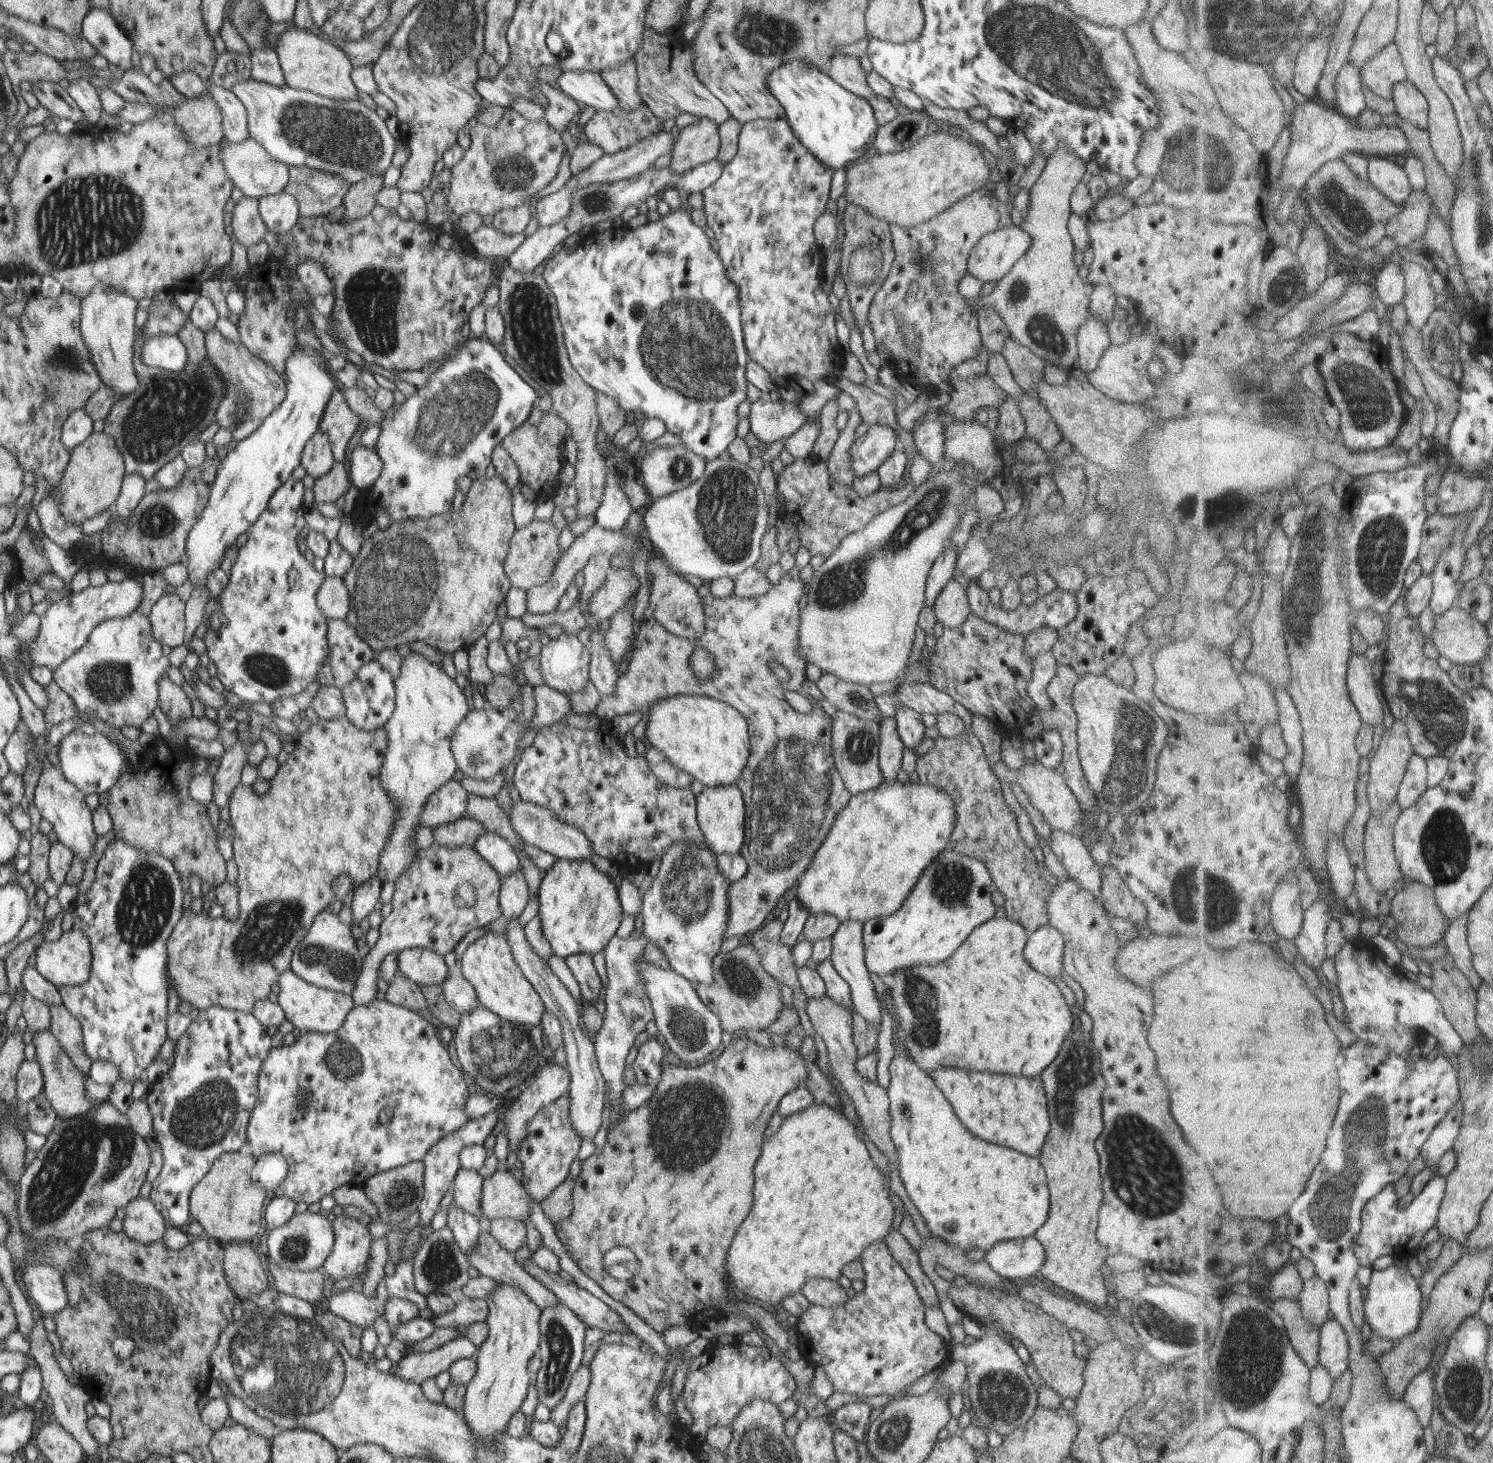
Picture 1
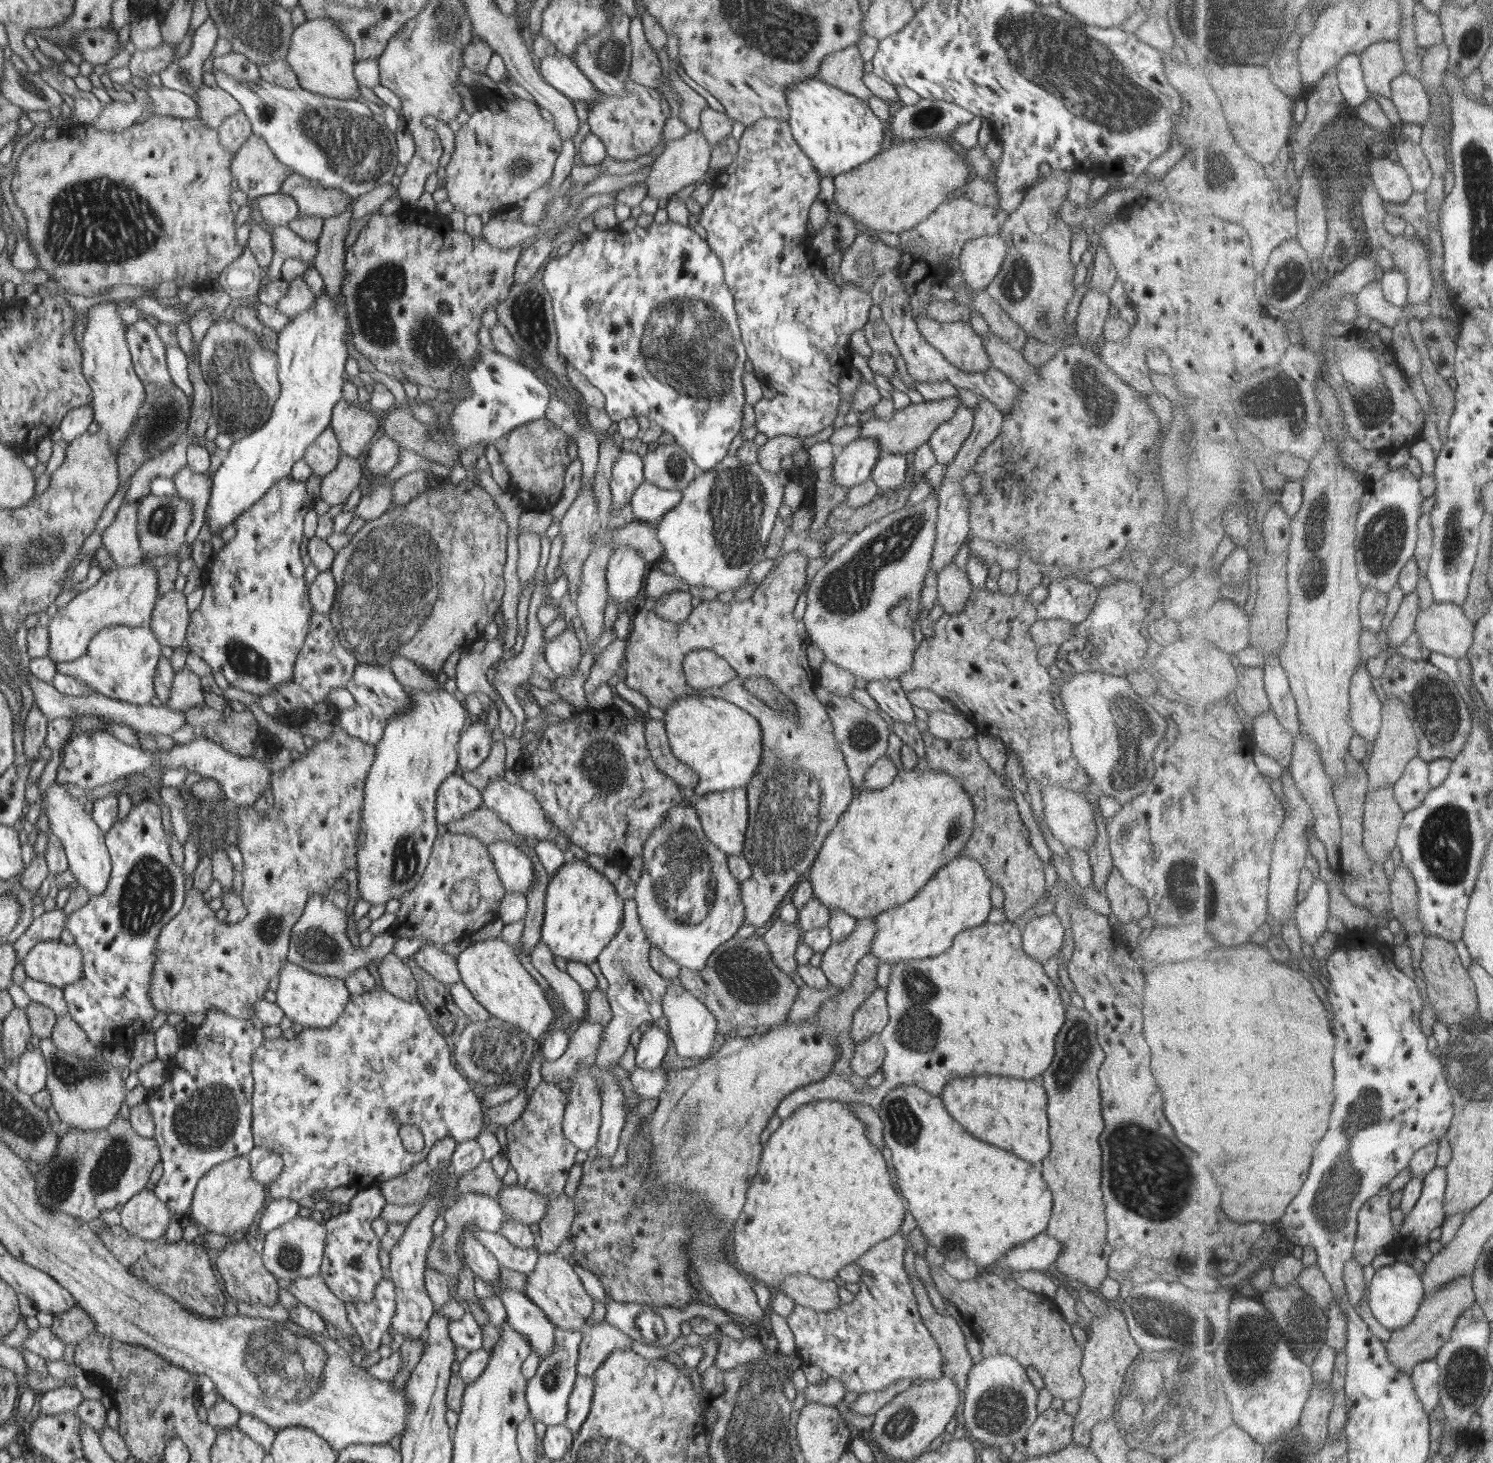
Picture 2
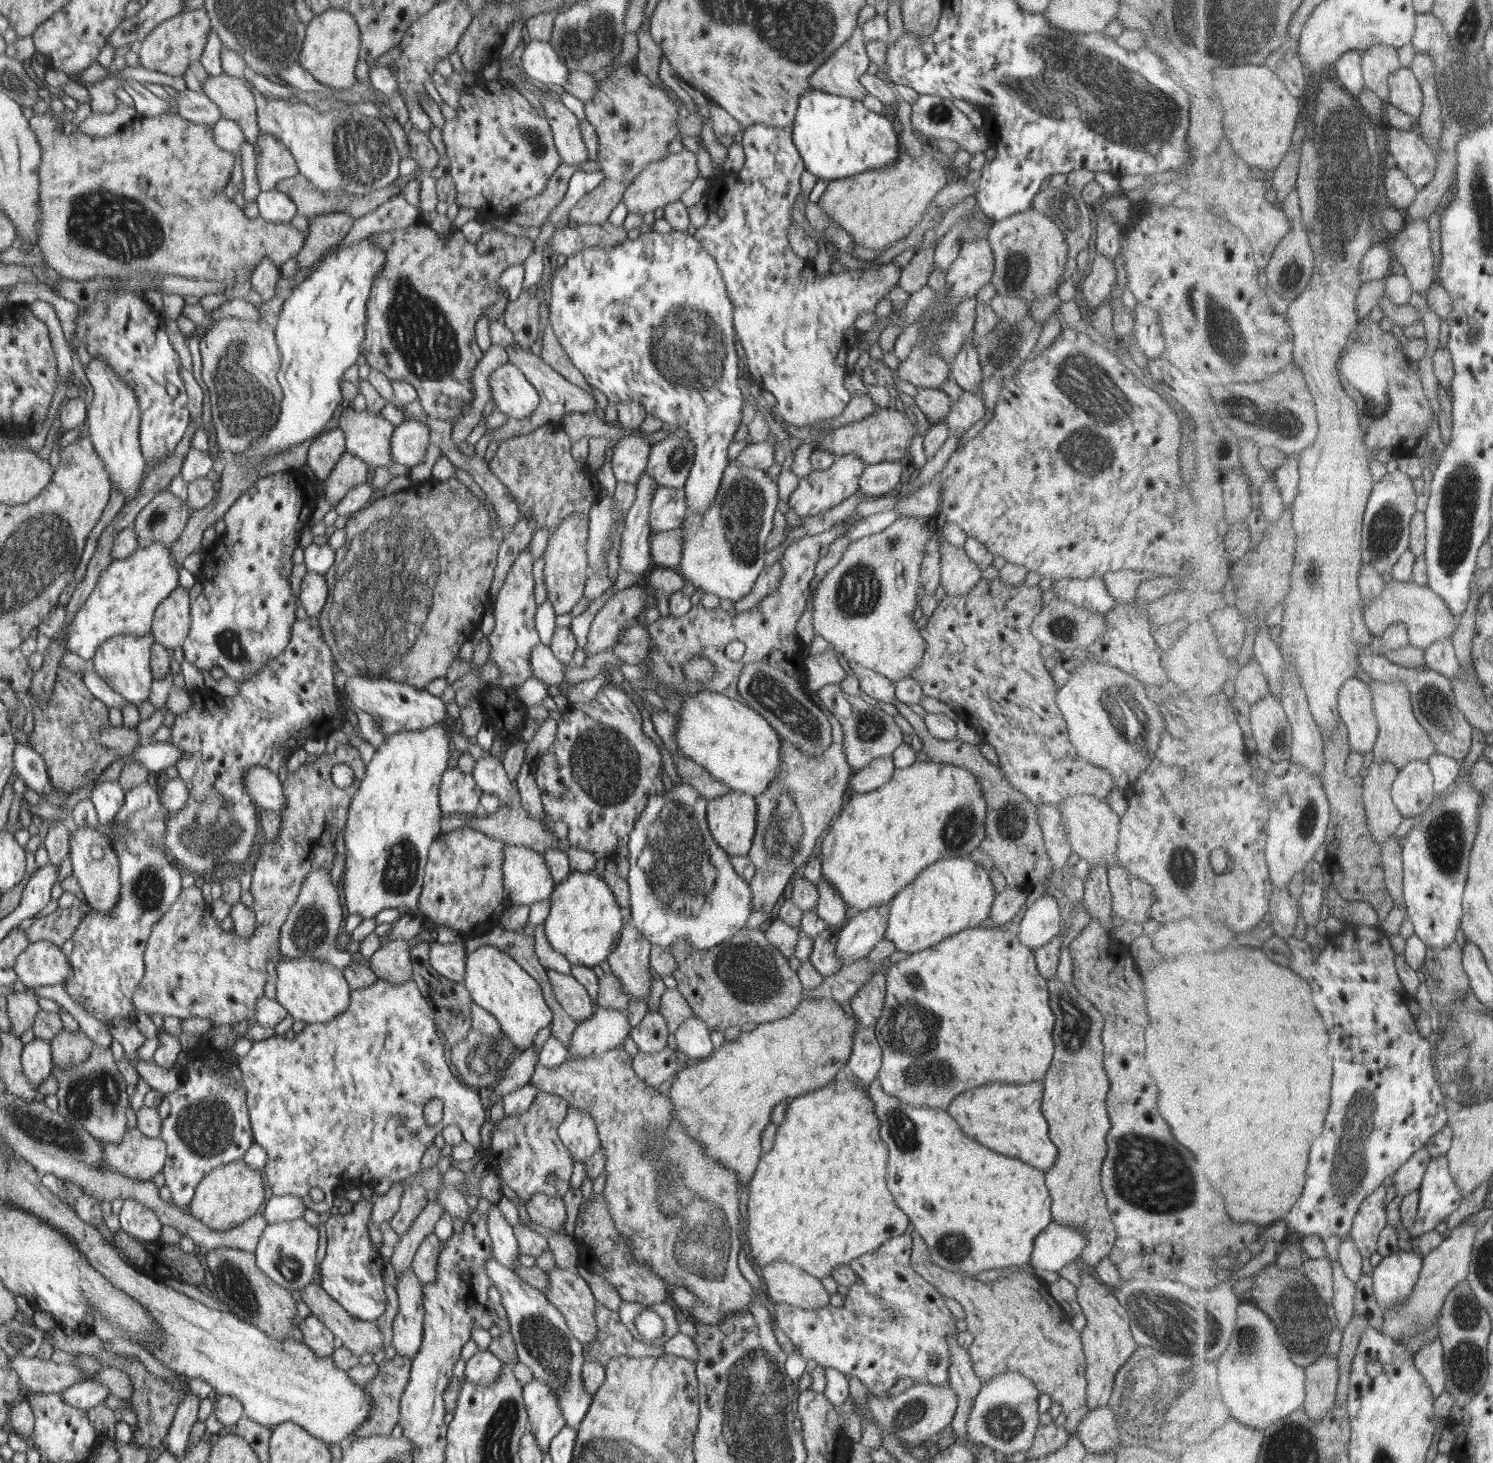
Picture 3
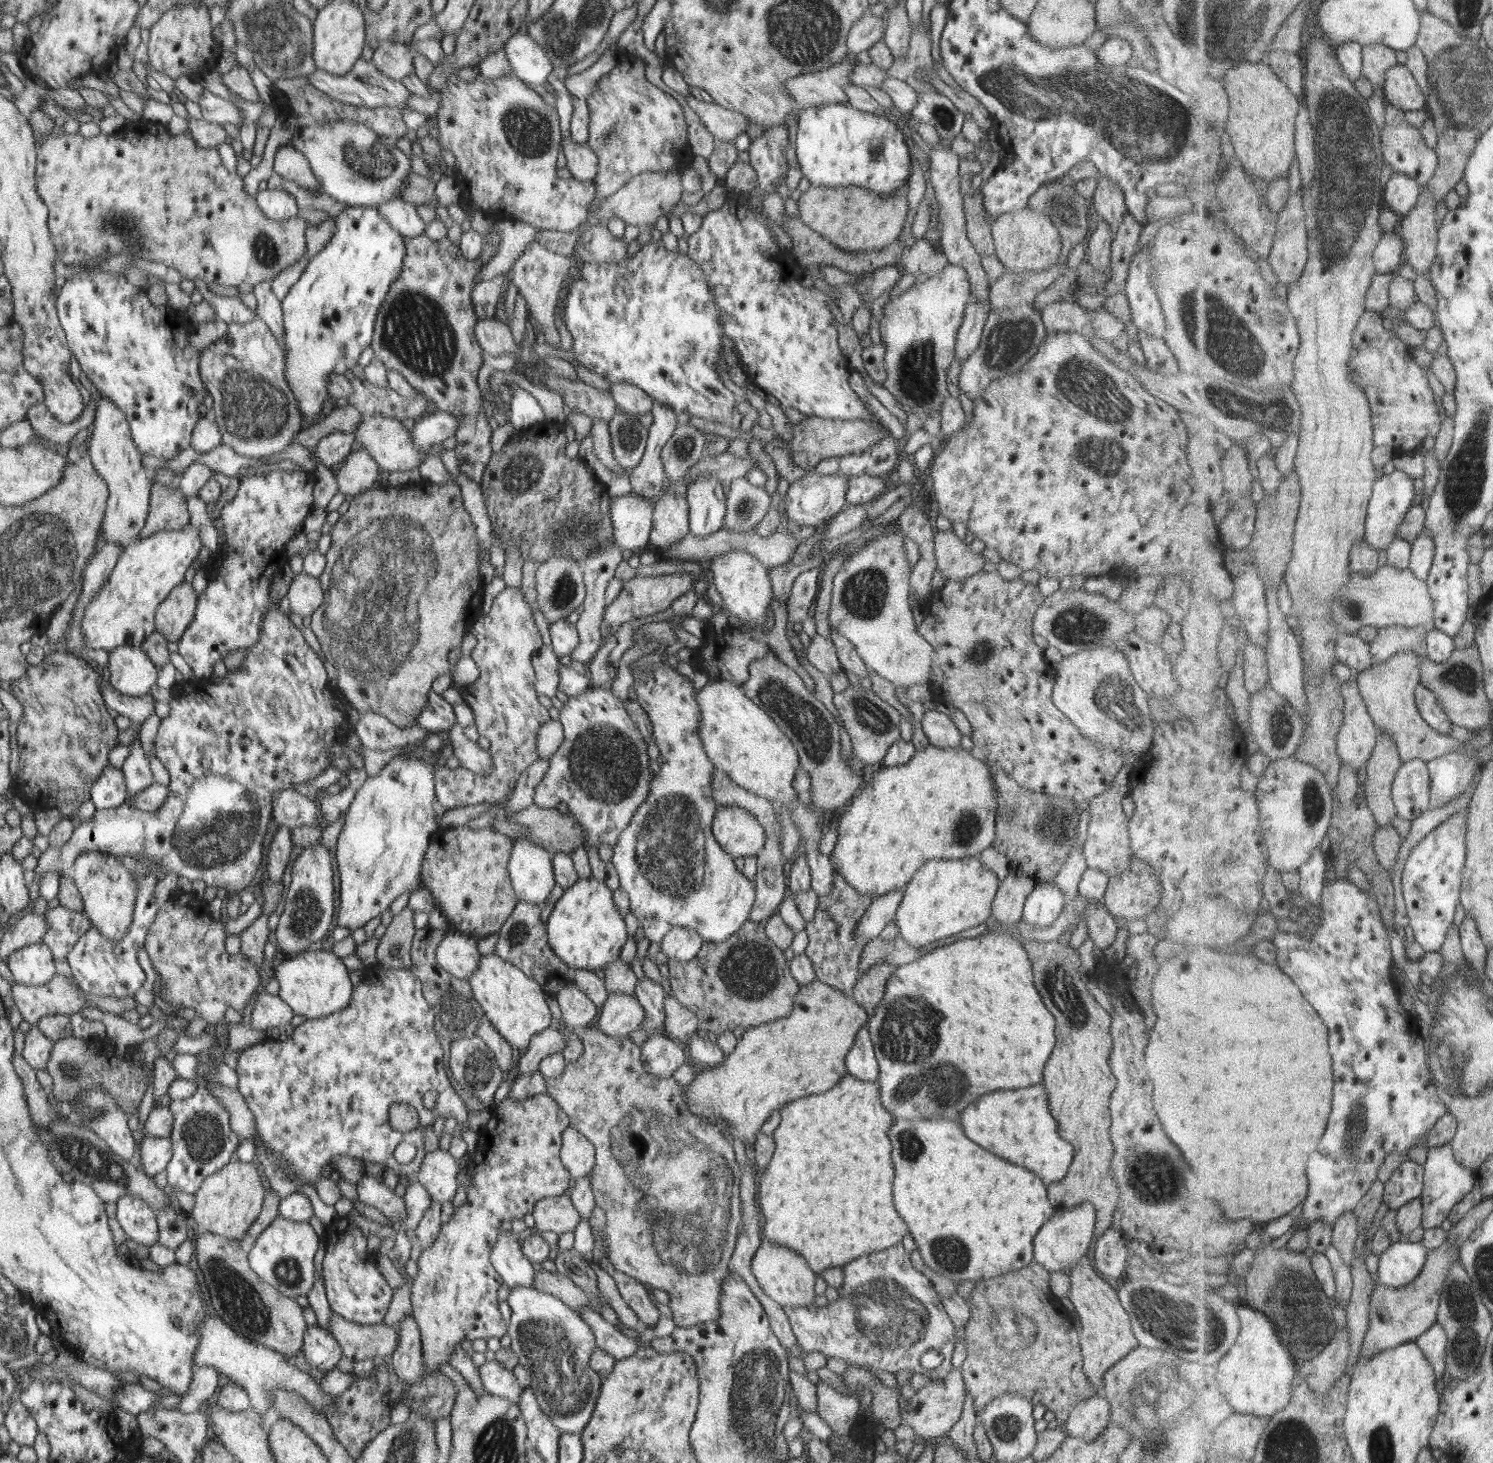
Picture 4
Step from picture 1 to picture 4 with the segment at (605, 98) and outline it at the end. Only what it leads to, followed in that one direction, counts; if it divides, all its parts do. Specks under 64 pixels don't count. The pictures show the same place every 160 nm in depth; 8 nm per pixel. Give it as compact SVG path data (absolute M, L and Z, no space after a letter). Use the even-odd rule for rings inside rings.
M526 33L510 35L501 48L512 68L512 74L529 86L540 88L553 66L546 52Z

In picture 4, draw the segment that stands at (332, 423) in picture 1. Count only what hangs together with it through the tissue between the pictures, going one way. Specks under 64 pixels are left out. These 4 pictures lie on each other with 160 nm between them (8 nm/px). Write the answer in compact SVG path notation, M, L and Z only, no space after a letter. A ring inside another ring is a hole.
M381 415L361 416L358 422L359 426L355 428L354 437L361 444L361 449L365 449L367 454L377 463L380 470L399 470L406 471L411 468L418 468L418 464L429 455L422 450L413 447L411 441L411 432L405 430L399 420L385 418Z

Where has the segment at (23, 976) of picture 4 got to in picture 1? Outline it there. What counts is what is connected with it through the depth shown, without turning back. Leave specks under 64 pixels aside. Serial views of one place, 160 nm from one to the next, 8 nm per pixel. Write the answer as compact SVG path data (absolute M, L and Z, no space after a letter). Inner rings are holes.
M72 927L57 940L39 944L33 967L55 987L74 987L88 982L92 959L88 936Z

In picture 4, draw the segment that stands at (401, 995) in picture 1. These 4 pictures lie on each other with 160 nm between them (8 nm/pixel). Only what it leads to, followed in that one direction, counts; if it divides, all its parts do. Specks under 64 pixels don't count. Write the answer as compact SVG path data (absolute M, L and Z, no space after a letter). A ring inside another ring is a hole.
M407 905L395 916L379 938L375 951L377 964L388 970L407 970L410 966L410 946L415 928L414 912Z

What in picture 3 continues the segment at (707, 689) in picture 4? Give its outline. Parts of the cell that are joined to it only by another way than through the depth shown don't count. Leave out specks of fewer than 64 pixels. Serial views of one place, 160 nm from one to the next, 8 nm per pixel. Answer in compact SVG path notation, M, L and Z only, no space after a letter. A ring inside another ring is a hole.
M699 690L684 698L674 730L678 750L732 791L754 797L773 782L780 765L780 739L776 730L751 707L728 696ZM822 878L816 886L818 890L815 909L817 917L828 926L840 926L841 923L845 923L845 908L847 907L837 891Z

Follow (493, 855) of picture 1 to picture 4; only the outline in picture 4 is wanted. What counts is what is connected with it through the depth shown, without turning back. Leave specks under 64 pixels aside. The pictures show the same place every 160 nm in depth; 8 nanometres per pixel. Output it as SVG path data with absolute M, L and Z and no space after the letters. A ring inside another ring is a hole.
M526 839L513 842L506 869L517 902L539 905L547 898L556 883L551 855Z

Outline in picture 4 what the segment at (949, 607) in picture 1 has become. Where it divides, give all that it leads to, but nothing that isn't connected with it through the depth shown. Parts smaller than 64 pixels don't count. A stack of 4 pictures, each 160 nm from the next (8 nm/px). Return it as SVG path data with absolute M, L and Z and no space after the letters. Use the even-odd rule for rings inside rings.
M952 529L937 531L933 542L936 570L945 581L961 581L981 570L982 556L975 554Z

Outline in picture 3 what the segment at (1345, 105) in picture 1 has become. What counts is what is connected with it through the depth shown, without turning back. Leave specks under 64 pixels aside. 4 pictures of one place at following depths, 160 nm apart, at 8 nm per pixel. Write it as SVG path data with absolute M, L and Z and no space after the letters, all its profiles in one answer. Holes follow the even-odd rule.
M1361 50L1346 52L1337 62L1333 75L1349 92L1359 96L1366 86Z

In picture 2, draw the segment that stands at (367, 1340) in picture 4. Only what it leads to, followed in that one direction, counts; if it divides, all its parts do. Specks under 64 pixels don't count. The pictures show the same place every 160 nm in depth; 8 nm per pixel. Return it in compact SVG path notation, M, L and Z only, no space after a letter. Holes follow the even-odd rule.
M319 1274L308 1278L297 1278L289 1284L289 1293L323 1320L331 1324L345 1339L357 1335L357 1328L345 1312L343 1302L339 1301L325 1286Z

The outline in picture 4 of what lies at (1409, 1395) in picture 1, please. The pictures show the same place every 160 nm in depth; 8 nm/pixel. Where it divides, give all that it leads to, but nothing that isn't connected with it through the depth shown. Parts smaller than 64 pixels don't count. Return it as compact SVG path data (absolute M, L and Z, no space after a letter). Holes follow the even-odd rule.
M1440 1323L1435 1324L1416 1341L1434 1366L1437 1378L1443 1378L1448 1371L1449 1341L1447 1330Z

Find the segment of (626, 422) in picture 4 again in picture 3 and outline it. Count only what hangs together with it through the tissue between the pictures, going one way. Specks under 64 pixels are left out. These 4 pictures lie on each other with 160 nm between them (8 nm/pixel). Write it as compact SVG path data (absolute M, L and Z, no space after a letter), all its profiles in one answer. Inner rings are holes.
M638 430L628 436L623 431L617 438L617 443L612 448L610 467L616 481L628 482L635 485L646 467L646 458L650 445L645 438L640 437Z

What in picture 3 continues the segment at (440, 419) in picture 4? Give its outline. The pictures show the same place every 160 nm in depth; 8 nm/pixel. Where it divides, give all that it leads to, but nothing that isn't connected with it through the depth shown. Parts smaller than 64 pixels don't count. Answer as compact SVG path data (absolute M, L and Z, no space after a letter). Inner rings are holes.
M406 419L391 434L390 455L392 462L406 467L417 466L428 447L429 429L414 419Z

